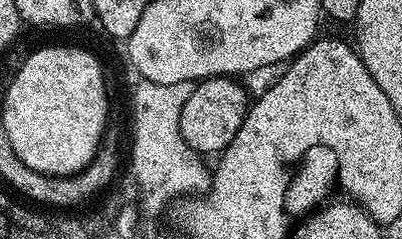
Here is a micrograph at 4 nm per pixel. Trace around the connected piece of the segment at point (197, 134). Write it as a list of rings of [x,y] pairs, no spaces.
[[[210,76],[208,80],[194,83],[189,90],[187,102],[183,102],[183,114],[179,114],[179,130],[191,146],[202,154],[220,154],[235,138],[243,118],[249,112],[250,93],[240,79],[231,76]]]

